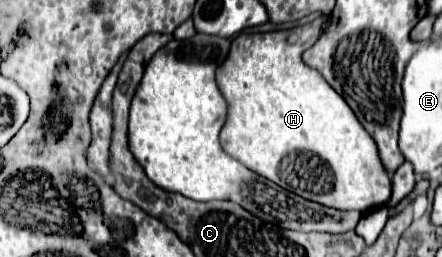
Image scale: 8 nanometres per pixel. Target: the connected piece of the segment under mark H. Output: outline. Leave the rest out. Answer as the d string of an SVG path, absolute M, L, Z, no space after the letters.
M327 16L307 26L275 32L241 32L231 40L229 54L215 70L215 82L227 102L227 118L219 134L221 148L259 176L325 206L339 210L367 210L387 202L391 178L381 166L377 146L367 130L357 122L347 102L321 78L321 74L301 62L301 54L317 42L327 26Z

